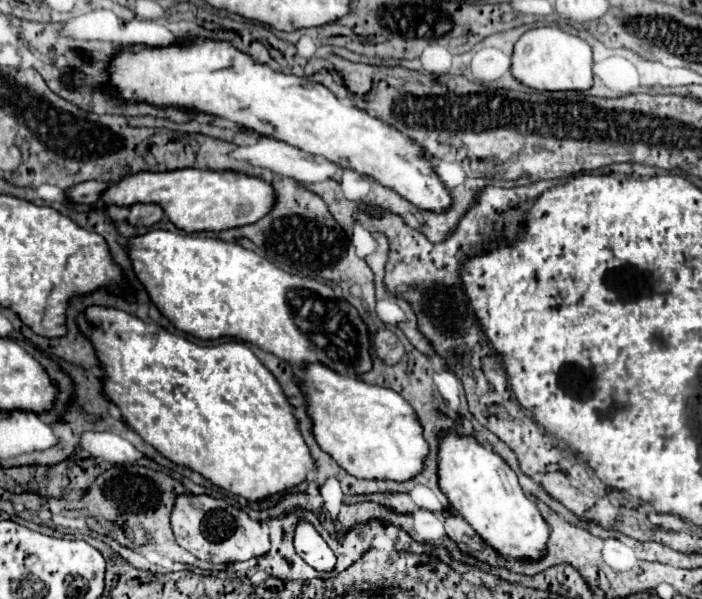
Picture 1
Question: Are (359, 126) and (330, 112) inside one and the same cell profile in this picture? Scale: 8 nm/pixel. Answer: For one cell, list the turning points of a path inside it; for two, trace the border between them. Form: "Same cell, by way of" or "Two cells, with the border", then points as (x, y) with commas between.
Same cell, by way of (346, 117)

